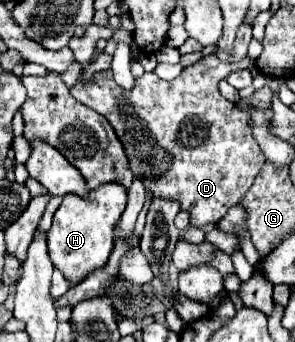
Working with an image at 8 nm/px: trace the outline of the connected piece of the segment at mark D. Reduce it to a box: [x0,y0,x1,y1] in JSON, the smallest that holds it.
[71,54,265,228]

